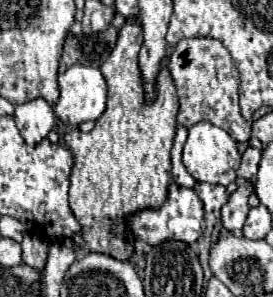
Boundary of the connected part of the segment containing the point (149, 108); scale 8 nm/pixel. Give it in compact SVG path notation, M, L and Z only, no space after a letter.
M133 16L127 18L123 28L119 30L117 44L109 58L101 64L101 72L109 86L107 96L107 110L101 114L101 118L95 122L95 128L91 132L71 130L65 136L65 146L73 152L75 164L71 170L71 188L69 188L69 206L73 214L79 218L83 226L83 234L75 238L75 244L89 250L89 252L103 252L117 260L129 260L133 254L133 244L127 240L127 228L123 224L123 218L135 210L141 208L159 208L163 200L167 198L167 186L171 182L171 146L175 138L177 128L177 112L179 112L179 96L177 88L171 80L169 72L169 56L161 60L161 68L155 82L155 98L147 102L145 90L143 90L143 78L137 64L137 54L141 50L143 42L143 28L141 22Z

